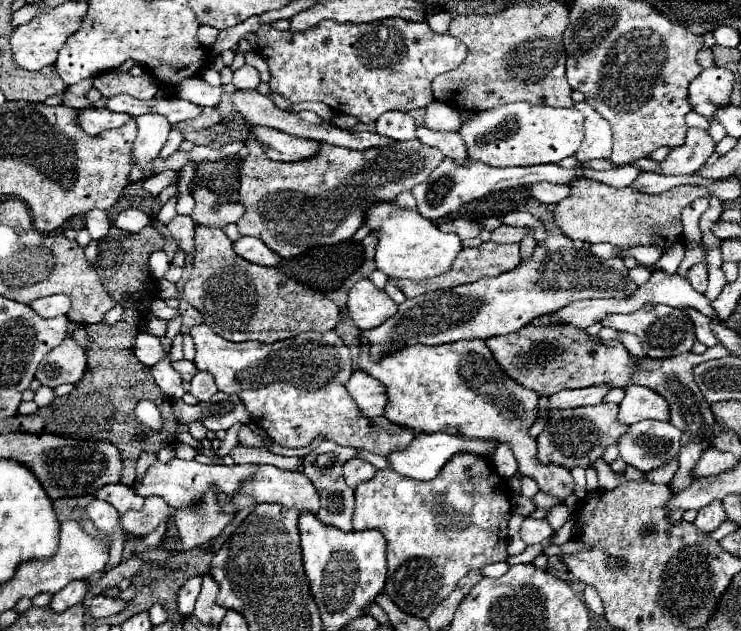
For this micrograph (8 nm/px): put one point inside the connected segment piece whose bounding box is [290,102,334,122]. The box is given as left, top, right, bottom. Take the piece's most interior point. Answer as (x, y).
(321, 109)

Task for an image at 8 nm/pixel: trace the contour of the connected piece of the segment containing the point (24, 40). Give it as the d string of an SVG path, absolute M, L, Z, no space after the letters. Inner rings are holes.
M63 2L55 8L41 8L31 22L15 28L11 34L11 50L13 50L15 62L21 68L33 70L33 72L55 64L59 48L65 44L67 36L79 30L79 24L85 12L87 12L87 2Z

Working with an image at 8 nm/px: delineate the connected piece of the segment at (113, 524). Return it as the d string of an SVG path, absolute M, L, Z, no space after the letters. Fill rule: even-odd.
M93 500L87 506L87 514L93 520L93 524L103 530L110 537L111 547L107 569L113 568L121 563L123 551L123 530L119 528L117 512L111 504L103 500Z

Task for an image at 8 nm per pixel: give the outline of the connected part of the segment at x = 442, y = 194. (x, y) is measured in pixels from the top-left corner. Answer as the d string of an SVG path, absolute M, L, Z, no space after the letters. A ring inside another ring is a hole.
M445 158L443 164L439 168L435 168L431 172L431 176L413 188L413 196L417 200L417 210L427 218L427 220L439 220L445 218L453 212L457 212L463 204L473 202L477 198L487 196L489 192L497 192L497 190L507 190L507 188L515 188L515 186L523 186L523 184L537 184L537 182L553 182L553 184L573 184L575 180L599 180L605 182L609 186L615 188L627 188L633 184L633 180L639 176L639 168L635 166L621 166L621 168L613 168L613 170L587 170L577 166L575 168L561 168L559 164L543 164L543 166L531 166L531 168L491 168L487 164L479 164L475 160L469 160L465 166L457 166L453 160Z

